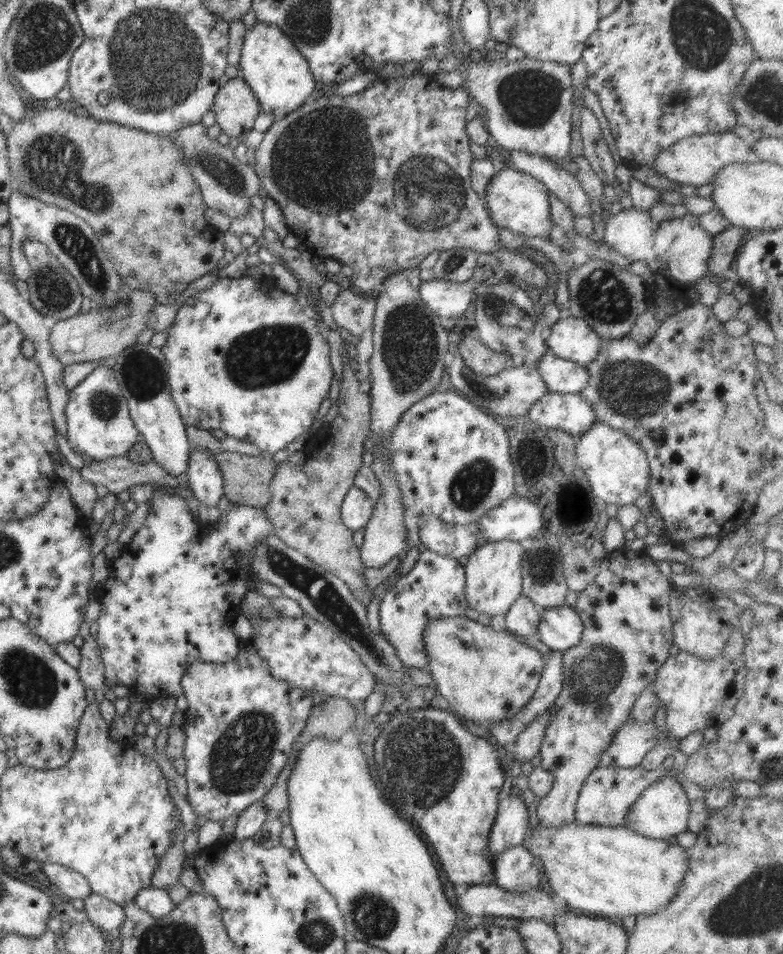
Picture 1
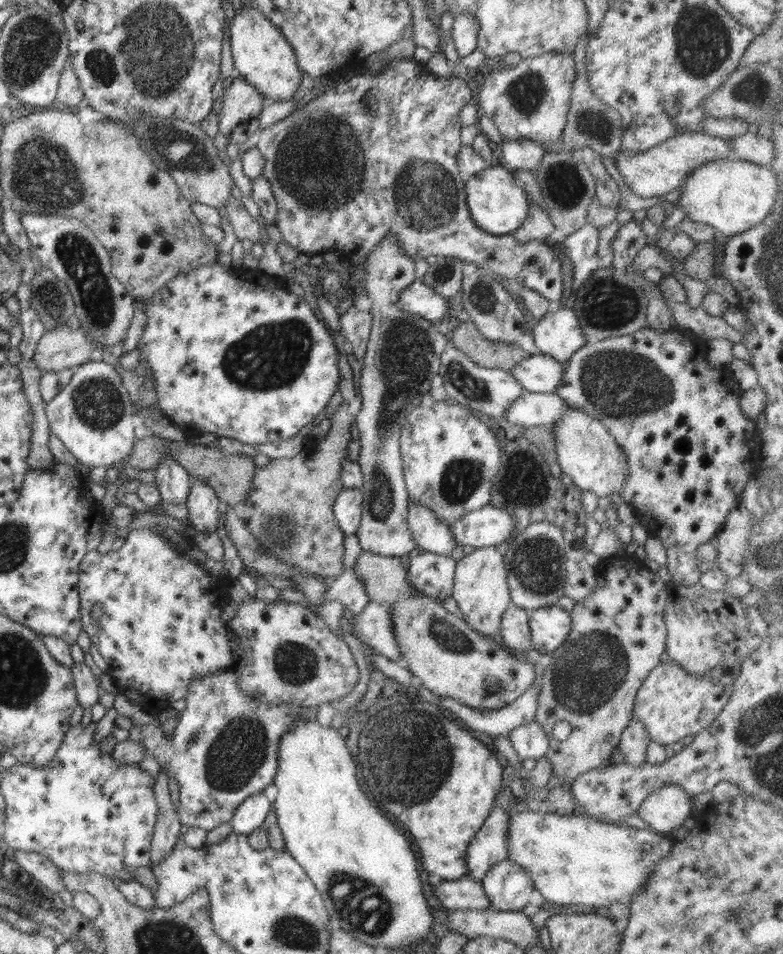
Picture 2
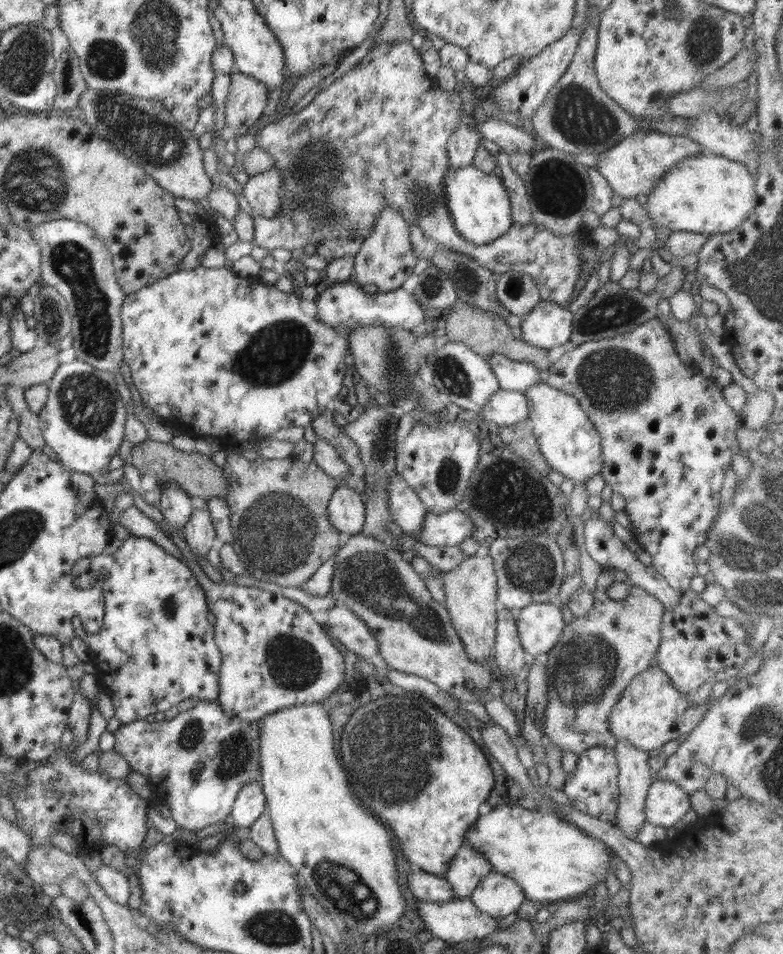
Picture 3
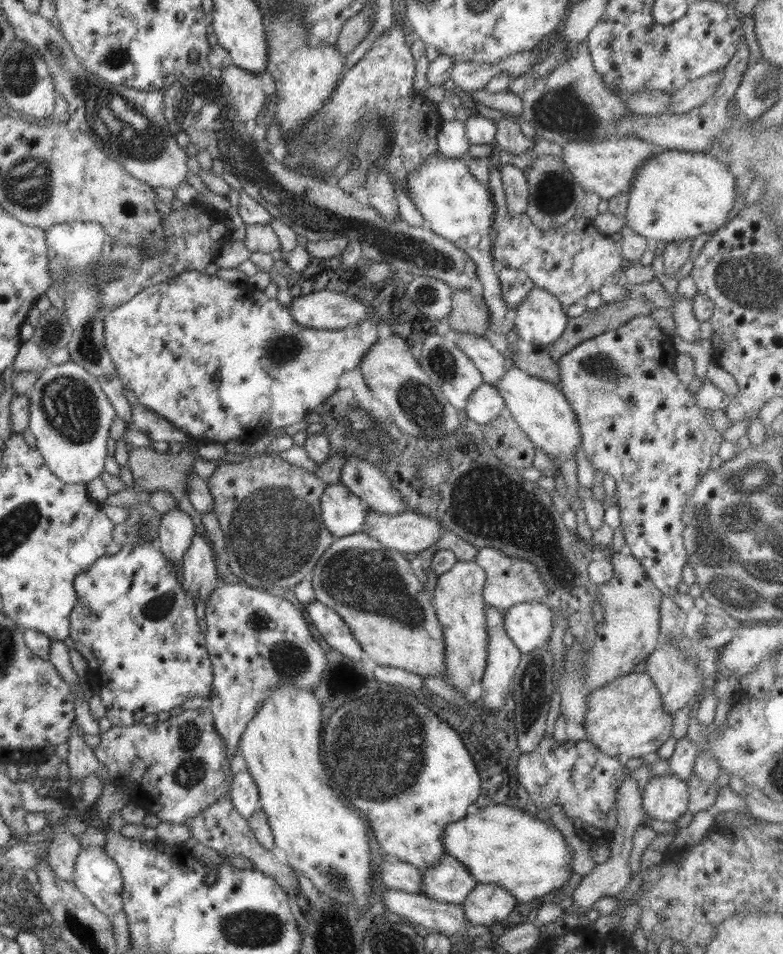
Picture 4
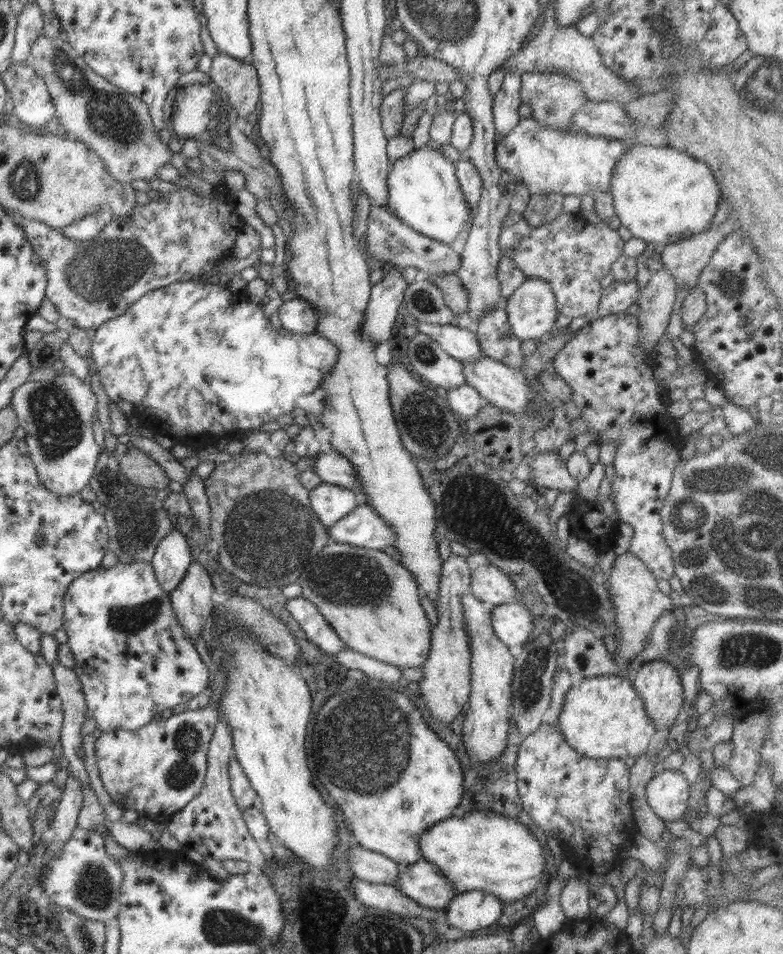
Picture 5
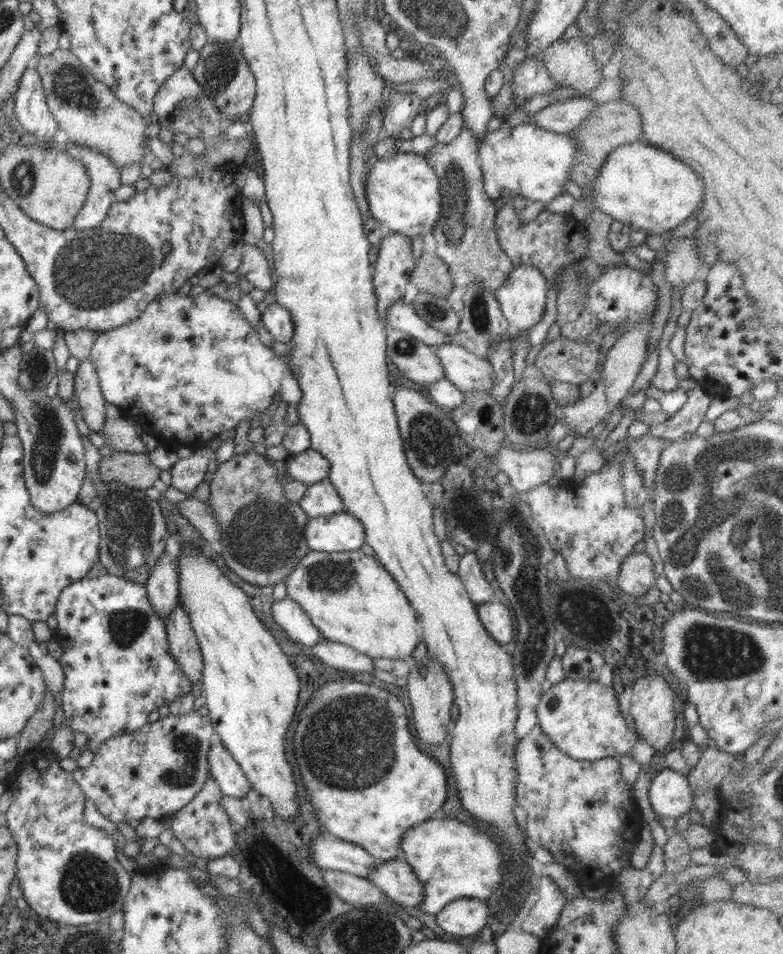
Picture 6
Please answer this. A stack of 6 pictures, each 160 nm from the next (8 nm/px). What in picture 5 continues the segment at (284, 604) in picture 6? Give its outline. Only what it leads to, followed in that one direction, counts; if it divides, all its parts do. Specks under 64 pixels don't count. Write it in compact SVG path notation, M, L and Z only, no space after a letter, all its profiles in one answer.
M303 597L288 599L286 610L322 653L333 655L338 651L348 649L335 630L326 622L323 614L308 599Z

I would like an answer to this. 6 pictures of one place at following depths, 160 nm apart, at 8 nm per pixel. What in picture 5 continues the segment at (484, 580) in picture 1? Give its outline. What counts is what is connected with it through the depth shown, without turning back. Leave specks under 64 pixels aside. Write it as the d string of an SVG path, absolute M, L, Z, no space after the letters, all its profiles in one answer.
M453 553L441 564L441 575L439 582L439 606L438 606L438 623L431 630L431 645L427 661L422 666L423 677L419 683L421 696L424 699L426 708L434 720L442 724L452 724L456 716L462 712L462 706L468 702L471 693L471 674L472 662L470 658L469 634L465 630L465 620L461 598L471 592L471 570L463 556L454 555Z

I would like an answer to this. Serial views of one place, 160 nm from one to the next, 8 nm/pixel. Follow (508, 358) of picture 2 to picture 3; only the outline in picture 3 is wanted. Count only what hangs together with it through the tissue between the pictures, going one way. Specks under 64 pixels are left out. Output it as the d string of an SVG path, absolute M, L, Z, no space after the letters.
M468 303L454 304L452 306L445 321L445 334L450 341L464 343L476 354L484 357L487 362L489 362L491 354L503 354L515 361L529 362L545 374L551 366L551 362L548 360L548 350L541 349L536 345L531 346L523 339L516 339L503 318L492 316L489 312L480 310Z

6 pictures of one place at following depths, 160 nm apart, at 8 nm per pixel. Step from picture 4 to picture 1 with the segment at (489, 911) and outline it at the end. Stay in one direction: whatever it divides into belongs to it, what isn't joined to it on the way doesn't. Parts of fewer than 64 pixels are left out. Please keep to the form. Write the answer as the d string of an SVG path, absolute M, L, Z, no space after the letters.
M523 843L501 852L493 860L495 884L504 891L524 893L539 886L542 866Z

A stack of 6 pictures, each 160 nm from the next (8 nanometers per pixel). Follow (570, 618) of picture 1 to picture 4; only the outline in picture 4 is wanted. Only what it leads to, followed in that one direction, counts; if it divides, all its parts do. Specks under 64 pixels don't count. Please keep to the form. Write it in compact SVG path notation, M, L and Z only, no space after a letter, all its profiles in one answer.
M541 602L518 603L502 610L504 628L518 650L527 653L550 640L552 611Z

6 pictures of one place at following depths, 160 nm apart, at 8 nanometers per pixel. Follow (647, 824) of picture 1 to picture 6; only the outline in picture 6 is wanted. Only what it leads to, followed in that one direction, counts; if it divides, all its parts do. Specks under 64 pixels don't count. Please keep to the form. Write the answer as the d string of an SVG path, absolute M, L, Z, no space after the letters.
M663 768L652 778L649 801L656 814L677 819L688 813L692 806L692 794L687 775Z

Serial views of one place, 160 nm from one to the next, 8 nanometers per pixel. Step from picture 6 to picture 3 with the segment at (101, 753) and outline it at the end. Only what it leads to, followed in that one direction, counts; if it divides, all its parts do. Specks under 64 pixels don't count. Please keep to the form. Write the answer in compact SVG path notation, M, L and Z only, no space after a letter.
M200 700L172 720L155 722L150 718L121 724L113 734L113 750L128 761L130 771L137 770L142 776L148 776L152 795L160 798L158 805L167 802L171 818L185 830L197 831L224 822L230 816L237 794L244 784L260 781L261 778L259 726L256 722L232 722L217 700Z

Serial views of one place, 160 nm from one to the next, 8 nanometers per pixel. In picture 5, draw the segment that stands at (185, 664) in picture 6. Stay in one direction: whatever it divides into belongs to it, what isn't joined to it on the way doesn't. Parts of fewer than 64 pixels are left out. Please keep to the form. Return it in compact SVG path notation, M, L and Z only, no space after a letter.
M192 560L180 584L169 597L185 636L196 644L204 624L211 618L217 599L210 575L200 563Z

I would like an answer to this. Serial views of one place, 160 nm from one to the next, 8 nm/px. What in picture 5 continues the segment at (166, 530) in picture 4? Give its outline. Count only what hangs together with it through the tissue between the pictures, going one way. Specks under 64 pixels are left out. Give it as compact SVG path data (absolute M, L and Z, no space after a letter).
M172 528L172 531L158 543L151 565L160 586L171 593L180 584L191 561L186 537Z

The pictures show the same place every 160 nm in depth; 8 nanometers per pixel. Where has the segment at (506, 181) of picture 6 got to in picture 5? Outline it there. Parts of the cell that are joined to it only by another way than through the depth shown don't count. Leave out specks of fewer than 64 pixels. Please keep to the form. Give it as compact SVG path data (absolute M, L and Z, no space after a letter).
M522 118L502 140L496 144L496 164L503 172L511 174L515 180L523 183L530 194L554 193L581 197L583 194L608 192L612 190L612 175L616 163L630 148L620 140L608 137L596 137L584 133L554 130L544 126L536 119Z

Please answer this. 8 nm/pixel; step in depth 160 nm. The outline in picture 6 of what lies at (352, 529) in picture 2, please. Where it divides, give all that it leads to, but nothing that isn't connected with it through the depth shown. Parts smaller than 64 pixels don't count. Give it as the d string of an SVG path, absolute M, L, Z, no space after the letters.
M328 478L309 484L299 505L309 518L327 517L344 511L342 499Z

